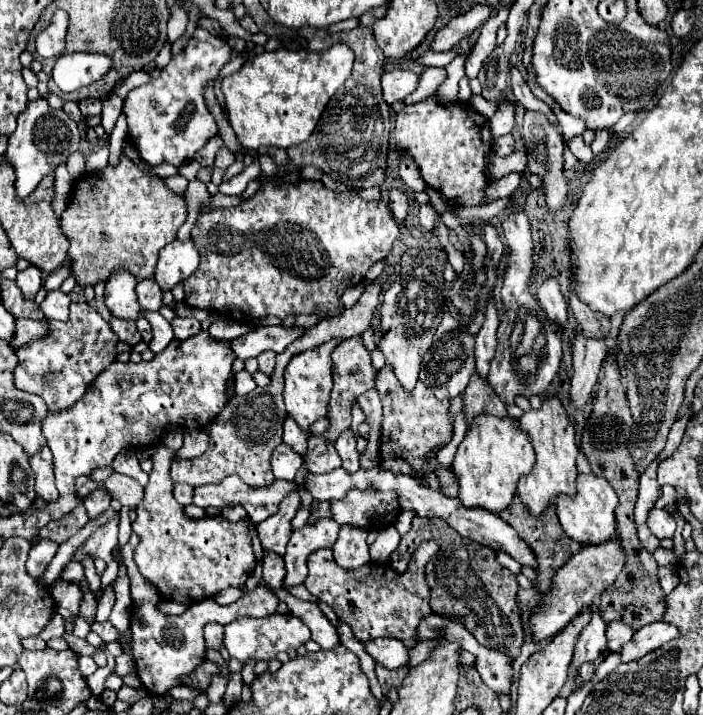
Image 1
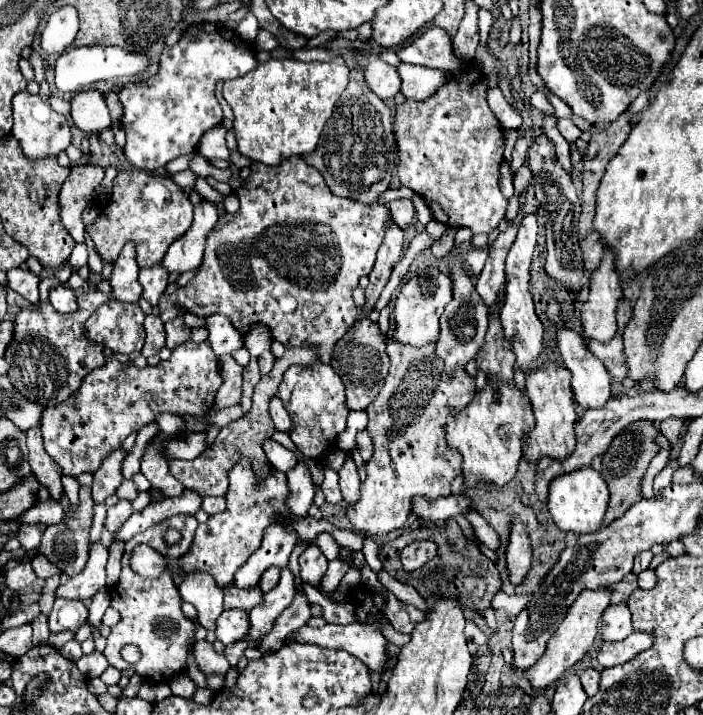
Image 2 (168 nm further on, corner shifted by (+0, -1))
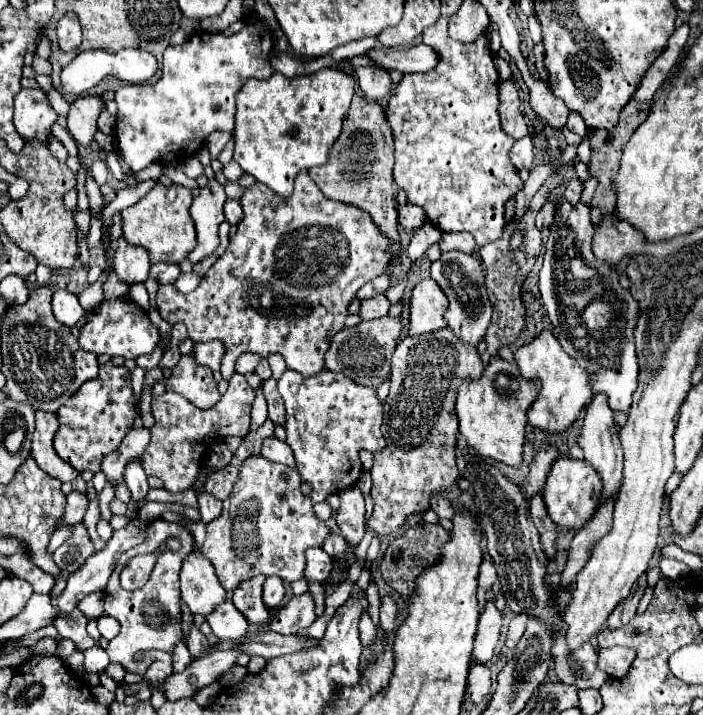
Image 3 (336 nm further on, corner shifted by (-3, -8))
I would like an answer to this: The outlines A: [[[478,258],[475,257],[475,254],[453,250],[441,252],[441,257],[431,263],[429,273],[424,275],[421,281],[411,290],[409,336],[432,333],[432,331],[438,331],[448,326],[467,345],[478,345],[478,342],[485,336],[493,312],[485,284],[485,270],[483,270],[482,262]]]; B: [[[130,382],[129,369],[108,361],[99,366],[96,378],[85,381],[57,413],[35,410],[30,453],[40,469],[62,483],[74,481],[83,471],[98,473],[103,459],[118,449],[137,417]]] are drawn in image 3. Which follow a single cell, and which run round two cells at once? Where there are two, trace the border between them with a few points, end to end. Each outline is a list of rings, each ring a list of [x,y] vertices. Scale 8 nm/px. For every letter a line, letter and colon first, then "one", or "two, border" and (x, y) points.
A: two, border (426, 274), (440, 287), (448, 301), (447, 309), (444, 312), (444, 319), (447, 325)
B: two, border (57, 413), (59, 424), (52, 439), (53, 448), (79, 472)

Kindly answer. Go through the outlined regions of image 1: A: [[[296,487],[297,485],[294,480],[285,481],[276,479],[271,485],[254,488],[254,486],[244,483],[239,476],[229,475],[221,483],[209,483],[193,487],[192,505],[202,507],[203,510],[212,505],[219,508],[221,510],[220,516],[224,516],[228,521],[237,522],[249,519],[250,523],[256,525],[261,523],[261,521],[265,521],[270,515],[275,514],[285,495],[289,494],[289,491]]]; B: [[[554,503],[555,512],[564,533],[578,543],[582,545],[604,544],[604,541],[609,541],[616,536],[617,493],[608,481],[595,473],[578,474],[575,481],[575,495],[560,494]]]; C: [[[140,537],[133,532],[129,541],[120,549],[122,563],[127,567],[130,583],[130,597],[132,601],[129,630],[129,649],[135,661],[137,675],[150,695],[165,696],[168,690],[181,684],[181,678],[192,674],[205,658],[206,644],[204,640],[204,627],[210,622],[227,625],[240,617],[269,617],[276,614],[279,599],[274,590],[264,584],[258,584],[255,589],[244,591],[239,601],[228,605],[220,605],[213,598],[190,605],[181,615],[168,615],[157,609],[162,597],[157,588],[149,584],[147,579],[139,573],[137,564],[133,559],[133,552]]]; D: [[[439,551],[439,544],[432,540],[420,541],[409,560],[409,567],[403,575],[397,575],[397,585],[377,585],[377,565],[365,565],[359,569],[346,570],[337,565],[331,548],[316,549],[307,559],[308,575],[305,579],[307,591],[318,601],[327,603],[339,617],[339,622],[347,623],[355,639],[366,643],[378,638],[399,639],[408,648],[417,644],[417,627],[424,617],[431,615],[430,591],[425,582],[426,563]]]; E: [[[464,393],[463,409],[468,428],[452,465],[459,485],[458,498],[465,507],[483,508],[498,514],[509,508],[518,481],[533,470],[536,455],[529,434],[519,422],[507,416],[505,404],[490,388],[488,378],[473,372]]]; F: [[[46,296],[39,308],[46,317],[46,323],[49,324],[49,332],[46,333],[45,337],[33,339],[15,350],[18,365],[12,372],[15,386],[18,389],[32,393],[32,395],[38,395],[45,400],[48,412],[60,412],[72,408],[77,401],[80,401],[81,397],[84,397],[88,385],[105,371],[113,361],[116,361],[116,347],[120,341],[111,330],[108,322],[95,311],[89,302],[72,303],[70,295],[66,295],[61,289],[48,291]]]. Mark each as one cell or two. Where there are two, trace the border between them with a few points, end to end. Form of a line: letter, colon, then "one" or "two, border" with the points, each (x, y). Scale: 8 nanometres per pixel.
A: two, border (220, 509), (228, 504), (238, 504), (246, 512), (248, 518)
B: one
C: one
D: one
E: two, border (507, 416), (499, 417), (489, 413), (482, 413), (468, 426)
F: two, border (72, 303), (69, 306), (67, 320), (46, 320)

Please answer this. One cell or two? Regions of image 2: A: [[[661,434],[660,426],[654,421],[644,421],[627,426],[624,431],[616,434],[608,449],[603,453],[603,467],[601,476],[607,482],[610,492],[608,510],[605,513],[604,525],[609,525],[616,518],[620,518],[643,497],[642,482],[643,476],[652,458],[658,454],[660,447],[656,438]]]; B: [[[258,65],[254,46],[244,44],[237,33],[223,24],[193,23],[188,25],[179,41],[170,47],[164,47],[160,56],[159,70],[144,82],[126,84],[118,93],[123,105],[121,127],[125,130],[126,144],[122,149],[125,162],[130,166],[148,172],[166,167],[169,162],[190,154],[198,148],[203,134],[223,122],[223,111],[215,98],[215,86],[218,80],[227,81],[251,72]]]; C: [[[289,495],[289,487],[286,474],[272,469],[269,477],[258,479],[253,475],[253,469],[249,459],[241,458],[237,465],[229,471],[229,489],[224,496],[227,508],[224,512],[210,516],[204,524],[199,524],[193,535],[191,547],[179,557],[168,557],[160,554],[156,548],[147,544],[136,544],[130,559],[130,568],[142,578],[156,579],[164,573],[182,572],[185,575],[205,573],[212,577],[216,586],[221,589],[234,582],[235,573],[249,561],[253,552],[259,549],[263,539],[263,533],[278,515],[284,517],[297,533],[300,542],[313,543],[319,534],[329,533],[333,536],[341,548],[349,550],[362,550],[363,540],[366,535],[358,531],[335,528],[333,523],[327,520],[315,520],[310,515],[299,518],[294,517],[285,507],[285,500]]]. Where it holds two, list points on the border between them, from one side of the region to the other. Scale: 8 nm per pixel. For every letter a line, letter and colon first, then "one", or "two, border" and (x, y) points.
A: one
B: one
C: one

